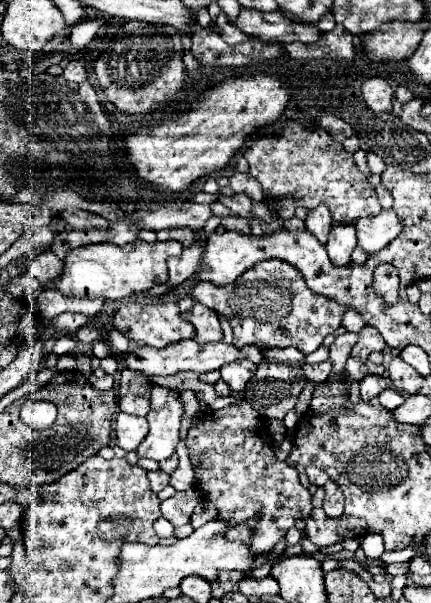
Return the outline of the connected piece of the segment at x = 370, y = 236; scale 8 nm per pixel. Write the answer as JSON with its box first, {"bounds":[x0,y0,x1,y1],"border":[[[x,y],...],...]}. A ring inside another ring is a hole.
{"bounds":[354,210,402,254],"border":[[[382,210],[376,216],[358,218],[354,228],[358,232],[358,246],[362,246],[364,252],[374,254],[400,234],[402,224],[394,210]]]}

